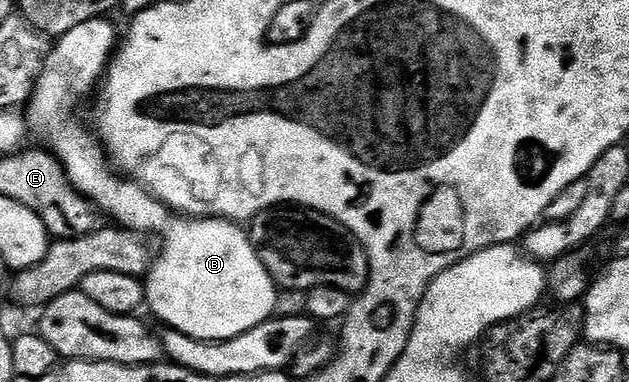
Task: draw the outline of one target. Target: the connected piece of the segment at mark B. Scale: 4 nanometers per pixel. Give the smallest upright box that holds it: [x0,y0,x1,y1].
[24,18,279,340]

